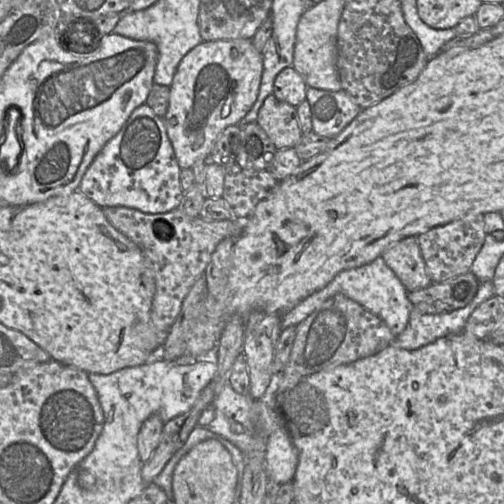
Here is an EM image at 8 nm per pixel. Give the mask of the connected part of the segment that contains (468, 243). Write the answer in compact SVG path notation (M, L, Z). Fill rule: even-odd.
M484 214L465 215L447 224L431 228L418 235L417 242L433 283L442 283L470 271L485 240Z

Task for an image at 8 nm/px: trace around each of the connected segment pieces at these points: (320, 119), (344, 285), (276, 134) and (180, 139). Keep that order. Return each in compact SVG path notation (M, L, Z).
M307 86L306 100L312 112L313 132L327 138L339 135L362 111L344 90L328 91Z
M380 256L369 264L339 272L324 288L314 292L282 315L282 330L297 326L325 300L343 294L381 318L392 334L398 336L406 327L413 305L407 298L407 291L395 273Z
M270 94L263 102L256 123L264 130L277 150L294 148L303 132L297 107Z
M251 39L203 41L182 58L170 86L169 105L163 117L181 169L192 168L198 160L209 160L220 134L231 125L242 124L257 99L262 72L263 54L256 50Z

